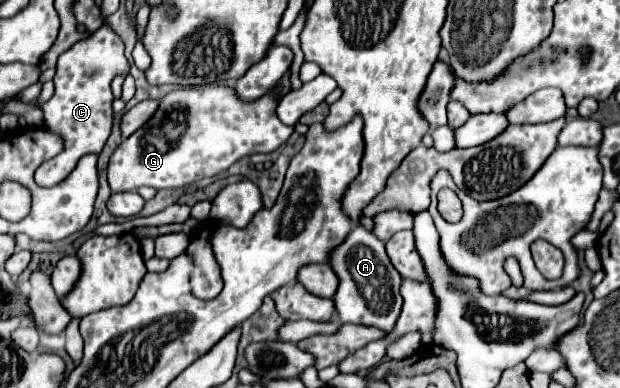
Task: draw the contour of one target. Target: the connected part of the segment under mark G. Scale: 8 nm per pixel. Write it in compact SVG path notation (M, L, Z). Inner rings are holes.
M205 84L205 86L189 86L181 90L173 90L159 100L159 108L155 114L141 126L135 134L125 138L119 148L111 154L109 160L109 186L113 192L131 192L139 186L151 186L155 190L163 188L181 188L201 178L217 176L225 172L239 158L257 154L257 152L273 152L281 144L285 144L293 132L291 126L283 124L275 112L281 102L279 88L275 86L267 94L257 100L245 102L235 94L235 88L225 84Z

